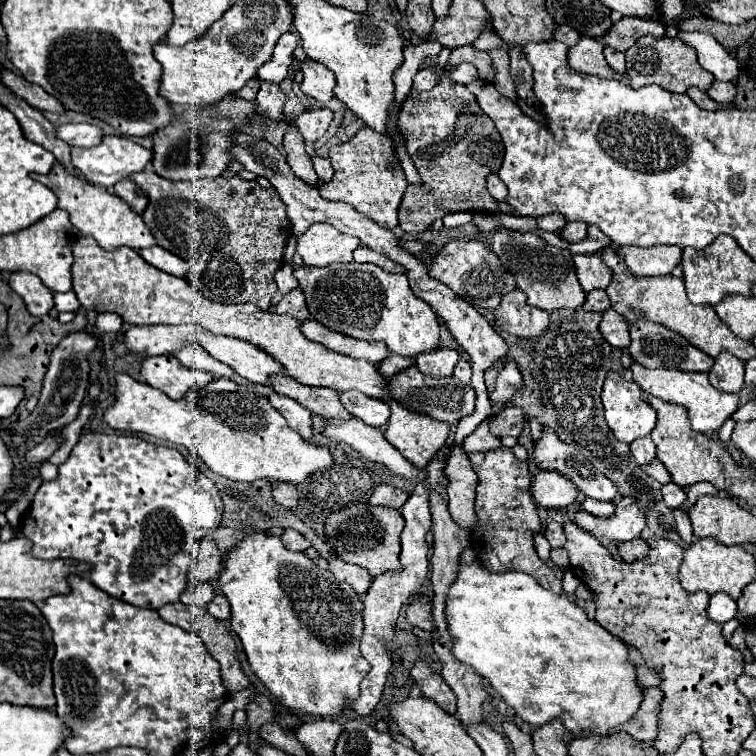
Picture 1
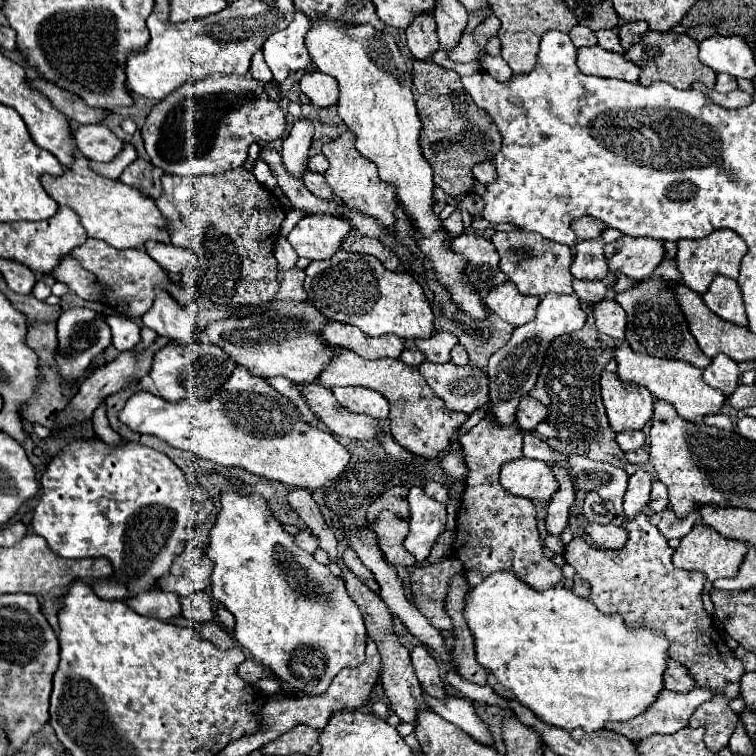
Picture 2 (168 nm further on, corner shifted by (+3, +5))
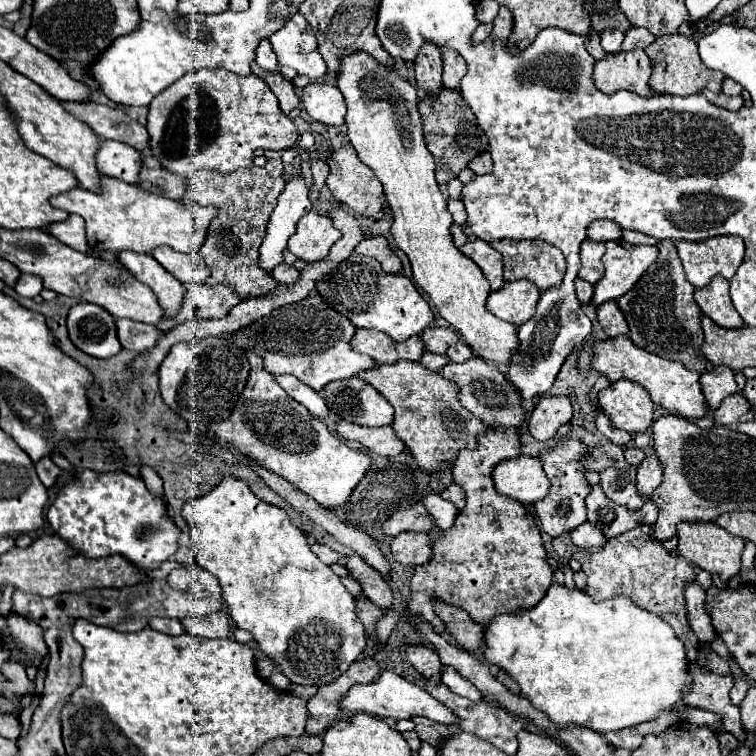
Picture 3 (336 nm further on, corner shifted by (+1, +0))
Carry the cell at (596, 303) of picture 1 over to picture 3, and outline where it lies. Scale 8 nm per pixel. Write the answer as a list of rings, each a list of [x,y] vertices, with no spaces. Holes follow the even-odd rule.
[[[576,277],[576,295],[578,295],[580,303],[590,303],[592,295],[594,295],[594,285],[582,281],[580,277]]]

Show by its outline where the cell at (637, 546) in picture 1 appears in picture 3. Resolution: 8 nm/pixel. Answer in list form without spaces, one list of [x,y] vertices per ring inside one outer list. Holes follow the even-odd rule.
[[[588,521],[582,523],[580,527],[576,527],[574,531],[570,531],[570,539],[576,547],[580,549],[598,549],[604,547],[604,543],[608,541],[606,537],[602,537],[602,533],[598,533],[598,529],[594,529],[594,525],[590,525]]]

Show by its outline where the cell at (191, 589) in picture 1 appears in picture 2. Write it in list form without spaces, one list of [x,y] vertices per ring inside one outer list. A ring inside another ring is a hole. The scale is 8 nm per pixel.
[[[198,592],[194,596],[184,598],[182,606],[184,606],[184,616],[190,622],[210,622],[210,620],[214,620],[212,598],[206,592]]]

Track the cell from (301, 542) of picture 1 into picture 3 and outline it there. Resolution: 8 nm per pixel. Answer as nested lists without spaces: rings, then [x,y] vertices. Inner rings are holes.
[[[314,543],[314,545],[312,545],[312,553],[314,553],[314,555],[318,555],[318,559],[320,559],[322,563],[326,563],[326,565],[338,563],[338,561],[342,559],[342,557],[340,557],[336,551],[332,551],[330,547],[320,545],[320,543]]]

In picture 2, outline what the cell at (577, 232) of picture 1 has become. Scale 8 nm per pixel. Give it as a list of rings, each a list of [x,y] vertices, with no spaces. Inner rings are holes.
[[[588,216],[578,218],[578,220],[574,220],[574,224],[572,224],[572,230],[576,232],[578,240],[582,240],[582,238],[584,238],[584,240],[588,240],[588,238],[598,238],[606,228],[608,228],[608,226],[606,226],[604,222],[596,220],[596,218],[588,218]]]

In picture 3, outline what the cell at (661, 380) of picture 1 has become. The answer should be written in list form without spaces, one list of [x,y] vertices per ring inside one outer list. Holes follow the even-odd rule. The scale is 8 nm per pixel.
[[[626,335],[596,343],[592,367],[596,371],[600,371],[604,377],[608,377],[608,381],[612,381],[612,383],[618,379],[628,379],[628,381],[642,385],[650,393],[650,397],[656,405],[668,409],[670,413],[682,415],[686,419],[700,419],[710,411],[706,397],[700,389],[700,381],[698,381],[700,375],[698,373],[688,371],[686,367],[682,367],[676,361],[660,359],[658,355],[646,353],[644,349],[634,347],[634,343],[630,343]]]

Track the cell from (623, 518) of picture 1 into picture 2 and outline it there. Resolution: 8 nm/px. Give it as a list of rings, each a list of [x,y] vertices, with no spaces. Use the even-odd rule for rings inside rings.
[[[636,470],[628,480],[628,490],[624,496],[624,512],[626,516],[634,516],[636,512],[644,510],[650,500],[650,484],[652,474],[646,470]]]

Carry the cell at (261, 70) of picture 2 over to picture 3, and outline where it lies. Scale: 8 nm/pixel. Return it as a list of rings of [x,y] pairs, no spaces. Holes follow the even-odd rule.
[[[262,39],[260,45],[258,45],[258,49],[256,49],[256,63],[258,63],[262,69],[270,71],[270,73],[276,71],[278,63],[276,63],[276,55],[274,55],[272,45],[270,45],[268,39]]]

